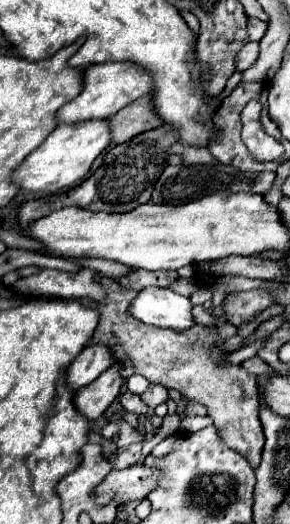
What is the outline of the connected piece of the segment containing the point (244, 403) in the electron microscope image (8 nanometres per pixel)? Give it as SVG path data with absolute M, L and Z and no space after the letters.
M101 276L101 284L107 290L105 302L95 304L91 298L81 298L83 304L93 304L99 308L99 326L93 334L91 344L99 340L105 342L113 350L113 356L123 364L125 378L129 378L131 374L141 374L153 384L173 388L189 400L203 404L209 410L209 416L227 446L245 454L251 466L257 468L265 444L261 422L257 416L257 378L249 374L243 364L229 364L227 354L213 354L217 326L196 324L185 334L177 334L167 328L145 326L143 322L137 322L133 314L129 314L129 306L137 296L135 290L125 290L123 286L119 286L119 282L113 282L105 276Z

